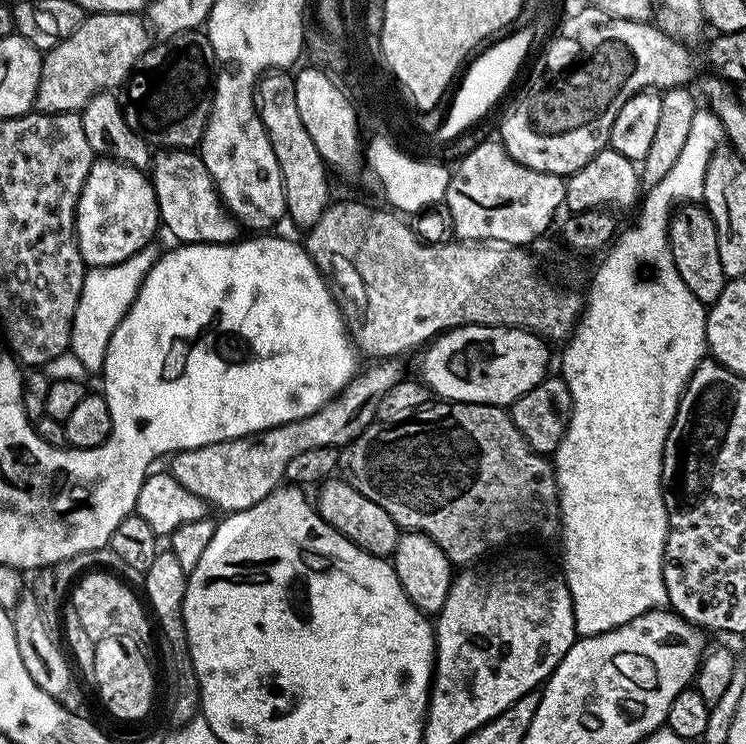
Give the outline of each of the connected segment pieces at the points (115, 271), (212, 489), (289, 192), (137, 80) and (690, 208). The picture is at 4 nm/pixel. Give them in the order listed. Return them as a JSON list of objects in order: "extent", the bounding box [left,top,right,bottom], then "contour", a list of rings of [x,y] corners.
[{"extent":[42,246,158,381],"contour":[[[149,246],[117,264],[108,264],[104,268],[92,266],[85,271],[78,310],[74,310],[70,350],[42,366],[49,381],[84,380],[87,377],[86,371],[103,373],[110,334],[114,334],[118,322],[122,322],[122,318],[130,310],[146,274],[154,266],[158,255],[157,249],[154,249],[155,247]]]},{"extent":[171,358,406,514],"contour":[[[384,358],[373,363],[376,365],[365,372],[364,369],[357,371],[352,381],[333,400],[301,420],[226,442],[214,442],[210,446],[177,452],[171,457],[172,477],[186,490],[190,490],[190,494],[202,498],[213,509],[221,508],[221,513],[231,514],[252,508],[281,487],[286,474],[286,462],[290,462],[290,458],[306,450],[339,450],[358,438],[358,434],[373,427],[378,402],[392,386],[405,379],[406,373],[400,369],[400,363],[396,358]]]},{"extent":[256,74,330,229],"contour":[[[288,74],[261,76],[260,83],[256,85],[256,109],[260,111],[262,126],[266,126],[270,146],[274,146],[274,158],[278,158],[287,219],[301,224],[301,229],[312,228],[328,209],[330,203],[328,175],[330,174],[322,154],[318,154],[318,146],[314,146],[310,133],[302,123],[298,111],[295,79]]]},{"extent":[122,31,215,149],"contour":[[[203,31],[183,32],[166,41],[153,43],[148,51],[142,54],[142,58],[138,58],[122,88],[122,107],[130,130],[137,132],[152,146],[195,149],[204,136],[212,113],[215,67],[214,46],[210,46]]]},{"extent":[668,203,726,306],"contour":[[[699,203],[685,204],[677,208],[672,214],[672,221],[668,223],[668,241],[674,266],[678,274],[682,274],[682,282],[690,286],[690,294],[694,294],[694,298],[698,298],[706,306],[713,304],[722,294],[726,277],[718,255],[714,218],[708,209]]]}]

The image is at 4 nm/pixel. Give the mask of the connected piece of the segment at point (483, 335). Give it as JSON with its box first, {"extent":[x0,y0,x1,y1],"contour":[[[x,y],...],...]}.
{"extent":[420,324,550,406],"contour":[[[463,324],[461,328],[449,328],[448,331],[441,332],[439,336],[435,337],[435,339],[423,349],[423,352],[425,351],[424,361],[420,364],[420,372],[424,375],[424,377],[422,377],[423,383],[427,385],[435,395],[437,392],[444,400],[452,400],[451,402],[455,402],[456,404],[498,404],[501,406],[511,406],[519,396],[526,394],[526,390],[538,386],[538,382],[549,375],[548,348],[550,348],[549,341],[545,340],[544,337],[522,328],[491,328],[485,324]]]}

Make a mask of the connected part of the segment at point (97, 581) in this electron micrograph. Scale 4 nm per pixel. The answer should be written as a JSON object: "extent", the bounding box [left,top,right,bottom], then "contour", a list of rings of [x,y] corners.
{"extent":[70,572,153,642],"contour":[[[87,572],[70,589],[70,607],[78,614],[82,630],[86,630],[86,634],[90,634],[94,641],[107,636],[135,636],[137,640],[147,642],[152,636],[153,625],[141,597],[136,597],[132,592],[135,591],[118,576],[105,572]]]}

